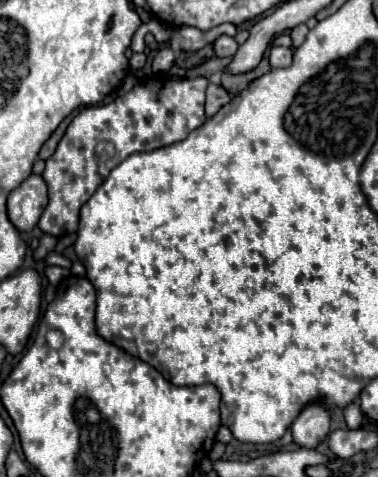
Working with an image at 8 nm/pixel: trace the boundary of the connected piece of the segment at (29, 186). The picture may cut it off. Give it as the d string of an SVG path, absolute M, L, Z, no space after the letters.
M30 174L18 188L8 194L8 218L18 230L32 230L48 204L42 176Z

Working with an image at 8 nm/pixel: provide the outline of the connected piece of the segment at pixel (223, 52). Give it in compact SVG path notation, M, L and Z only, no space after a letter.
M220 36L214 42L214 52L218 58L226 58L226 56L234 56L234 52L238 50L238 44L234 42L234 38L230 36Z

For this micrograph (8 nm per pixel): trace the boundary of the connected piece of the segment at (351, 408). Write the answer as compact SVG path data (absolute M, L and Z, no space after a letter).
M358 400L344 408L344 416L346 416L346 424L350 430L358 430L362 426L362 412L358 406Z

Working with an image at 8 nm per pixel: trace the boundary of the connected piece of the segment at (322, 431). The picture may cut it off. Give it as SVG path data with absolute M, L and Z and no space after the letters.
M310 402L294 420L292 436L302 448L316 448L330 432L330 412L318 402Z

